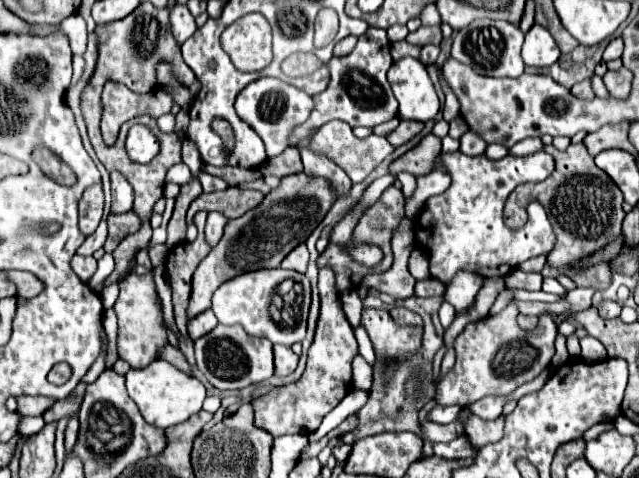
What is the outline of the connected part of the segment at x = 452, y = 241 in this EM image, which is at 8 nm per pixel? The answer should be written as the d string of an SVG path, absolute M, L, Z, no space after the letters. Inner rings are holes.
M446 152L436 158L436 166L444 168L452 184L446 192L426 200L418 214L420 226L416 232L417 245L428 252L430 278L450 284L454 276L464 270L480 276L506 276L528 258L542 252L550 252L554 246L554 232L548 216L538 200L528 204L528 222L518 230L510 230L504 224L502 208L512 188L526 182L546 180L554 172L554 160L550 154L536 152L530 156L504 156L490 160L488 156L466 156L458 152Z

